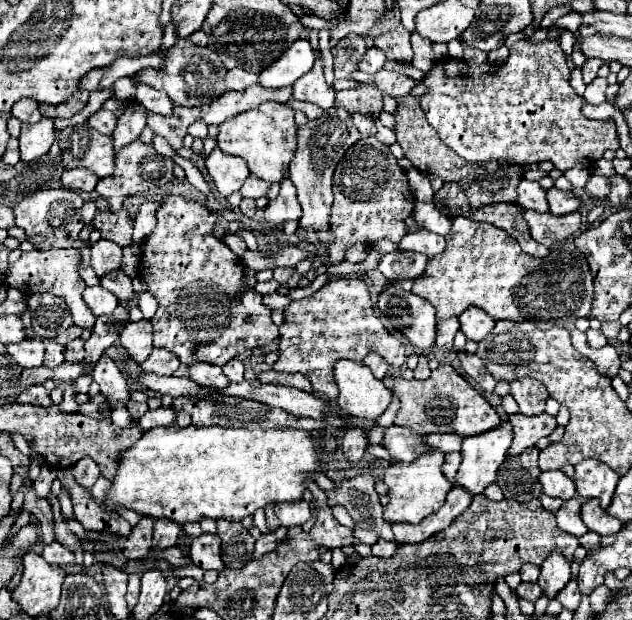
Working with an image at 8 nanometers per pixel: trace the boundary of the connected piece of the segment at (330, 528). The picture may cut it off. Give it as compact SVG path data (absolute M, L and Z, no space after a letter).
M312 483L308 487L312 491L312 495L316 497L318 501L318 517L316 517L316 523L314 527L310 529L310 535L312 539L318 543L318 545L326 545L328 549L336 549L336 547L344 547L344 545L350 545L352 543L352 529L340 525L334 515L332 515L332 509L326 505L326 495L324 491Z

